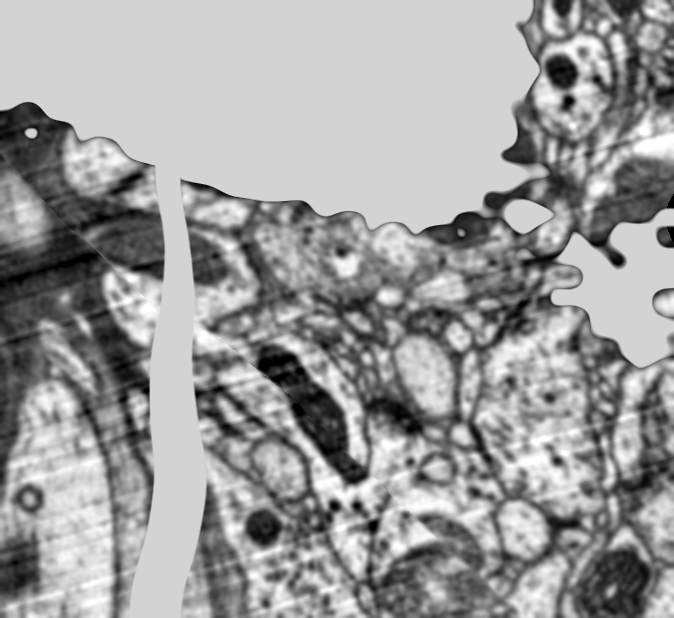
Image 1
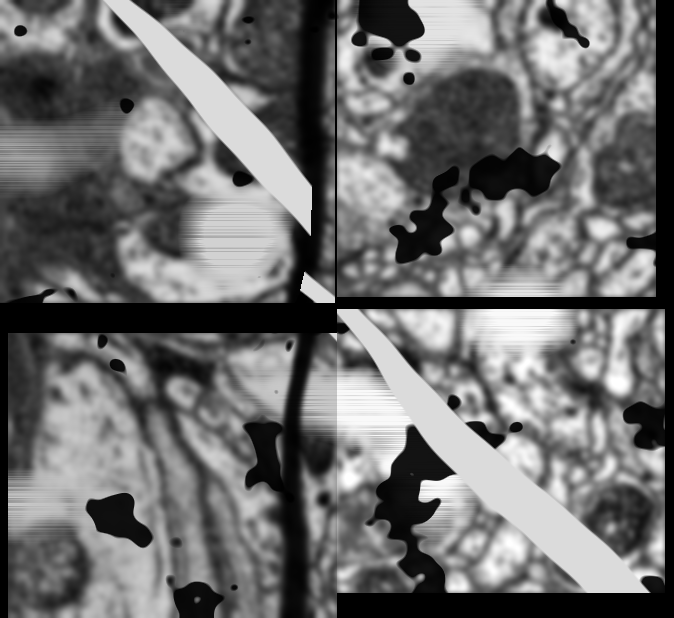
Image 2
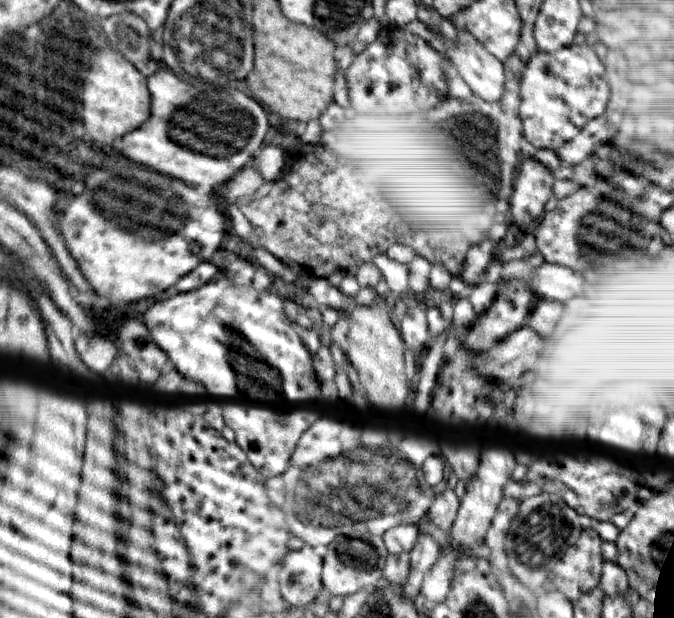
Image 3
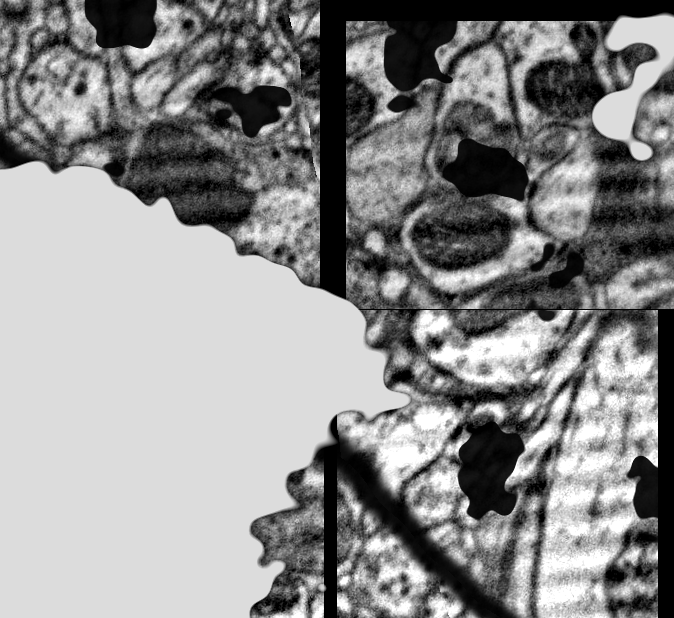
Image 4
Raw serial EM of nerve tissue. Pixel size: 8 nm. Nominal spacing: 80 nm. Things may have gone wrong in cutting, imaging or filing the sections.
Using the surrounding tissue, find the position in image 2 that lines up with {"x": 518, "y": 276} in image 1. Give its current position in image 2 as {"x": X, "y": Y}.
{"x": 514, "y": 227}

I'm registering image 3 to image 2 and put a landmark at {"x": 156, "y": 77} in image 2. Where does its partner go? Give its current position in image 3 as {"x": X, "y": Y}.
{"x": 129, "y": 41}

